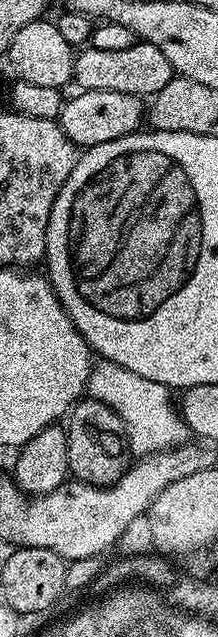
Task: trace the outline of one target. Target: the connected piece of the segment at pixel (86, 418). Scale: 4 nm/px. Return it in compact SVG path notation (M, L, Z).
M87 396L71 407L65 418L67 431L67 469L72 479L90 486L111 486L119 482L128 466L132 465L133 455L127 442L125 424L121 424L121 416L109 408L109 404L101 404L101 400Z

